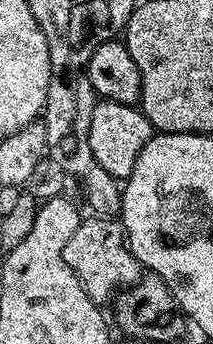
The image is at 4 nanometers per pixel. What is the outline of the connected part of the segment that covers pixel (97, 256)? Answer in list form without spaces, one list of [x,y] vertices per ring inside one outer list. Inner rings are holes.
[[[83,219],[79,223],[76,234],[68,238],[68,246],[64,246],[62,257],[66,265],[74,271],[74,277],[86,291],[88,298],[102,306],[105,305],[105,300],[113,301],[119,290],[125,290],[130,285],[138,283],[144,275],[144,268],[134,257],[134,250],[128,243],[127,229],[122,229],[117,224],[117,219],[91,219]]]

